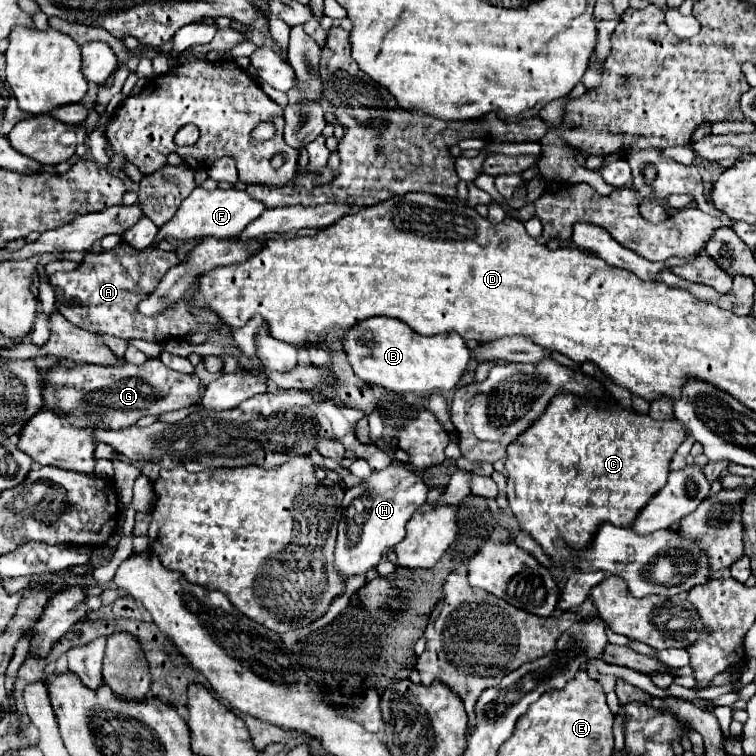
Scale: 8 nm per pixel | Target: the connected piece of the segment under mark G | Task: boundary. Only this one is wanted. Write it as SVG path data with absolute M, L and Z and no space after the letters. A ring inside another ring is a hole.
M147 359L143 365L125 363L111 367L77 365L67 369L65 365L55 365L47 371L43 397L45 407L55 409L55 413L75 427L123 429L135 425L143 415L161 415L193 405L199 397L199 379L195 375L173 371L159 359ZM71 381L79 381L79 387L67 385Z

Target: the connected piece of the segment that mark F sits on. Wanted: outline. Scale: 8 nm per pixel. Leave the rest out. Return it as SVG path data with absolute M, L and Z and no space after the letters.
M197 187L191 191L191 195L181 203L181 207L177 209L177 215L165 223L165 227L159 229L159 235L163 239L171 237L171 239L179 239L179 241L187 241L187 239L199 239L199 237L239 237L241 231L255 221L267 207L257 201L255 197L251 197L247 191L239 191L239 189L213 189L207 191L203 187Z

